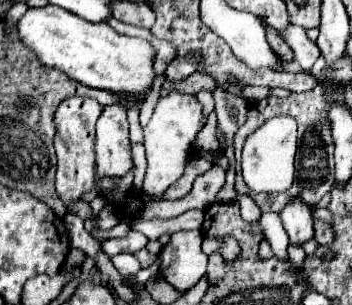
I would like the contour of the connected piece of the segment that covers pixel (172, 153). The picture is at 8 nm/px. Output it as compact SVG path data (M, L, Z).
M170 91L156 103L154 115L144 127L144 147L148 155L148 171L144 179L144 195L150 199L160 199L166 189L182 177L186 159L194 153L194 141L202 131L206 117L202 115L202 105L196 95Z

